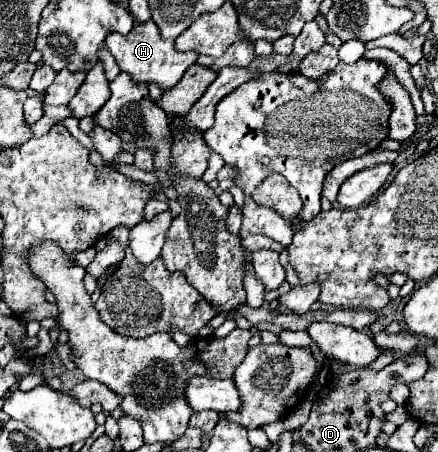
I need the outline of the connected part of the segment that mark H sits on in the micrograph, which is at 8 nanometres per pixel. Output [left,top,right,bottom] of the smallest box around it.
[104,21,198,89]

